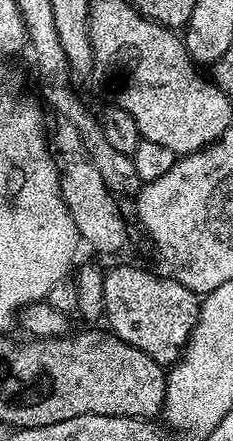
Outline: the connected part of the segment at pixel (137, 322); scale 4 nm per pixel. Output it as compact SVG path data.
M114 266L102 275L104 280L104 322L120 340L140 348L140 352L148 352L152 360L163 364L173 364L178 361L180 351L185 347L194 325L198 323L199 295L194 294L184 284L175 282L173 277L157 278L138 266Z

